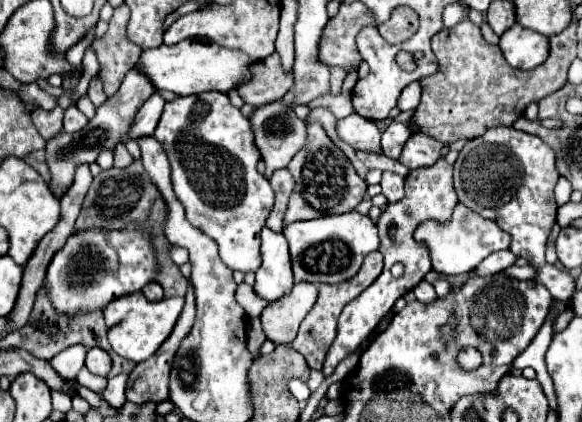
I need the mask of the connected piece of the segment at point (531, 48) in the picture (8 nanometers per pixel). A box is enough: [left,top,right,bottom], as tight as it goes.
[499,23,549,69]

